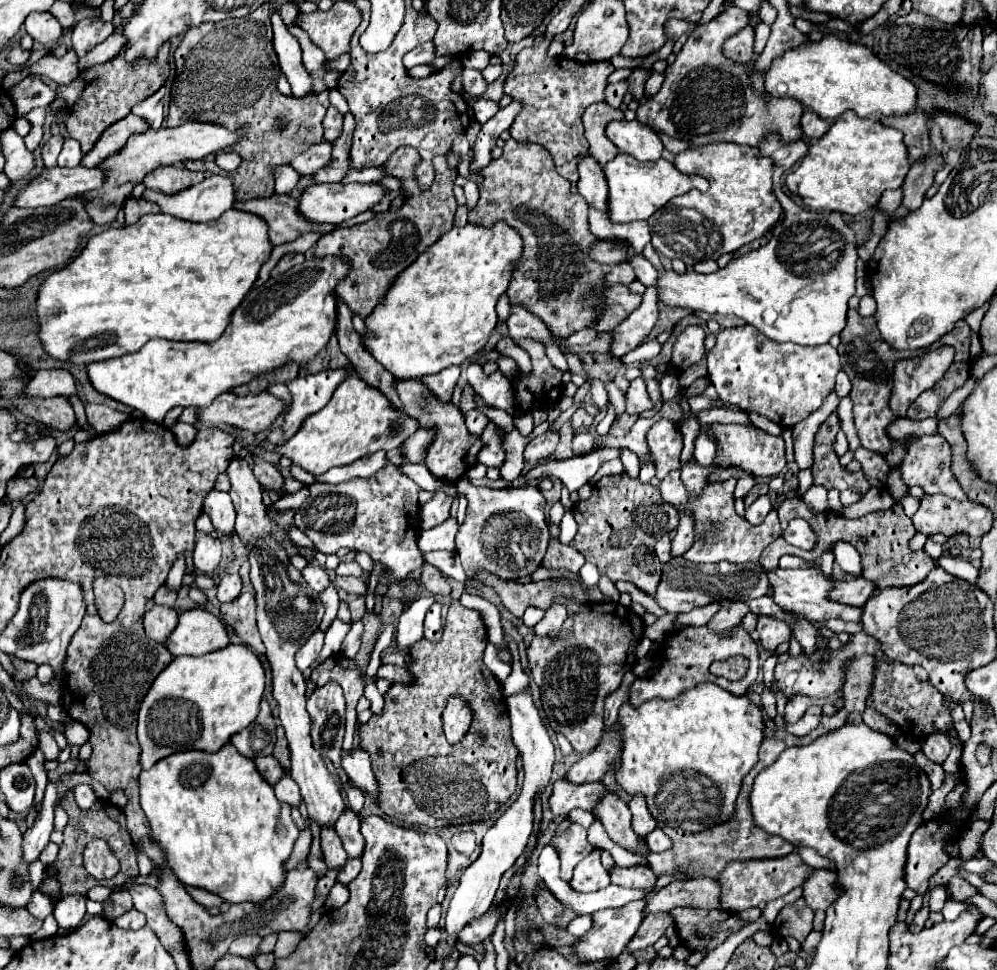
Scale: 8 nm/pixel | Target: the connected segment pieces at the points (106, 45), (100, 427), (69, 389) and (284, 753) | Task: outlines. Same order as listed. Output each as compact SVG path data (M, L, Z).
M116 29L106 41L102 41L98 47L94 47L92 53L88 53L84 59L80 59L80 69L88 69L98 63L110 61L112 57L118 55L118 51L122 49L124 43L126 43L126 37L124 37L122 29Z
M91 403L85 404L85 413L88 423L96 429L96 433L108 433L110 429L122 425L122 421L132 417L132 413L118 413L106 405Z
M48 369L44 371L44 377L36 377L26 385L22 391L24 397L72 397L78 395L74 377L64 369Z
M278 727L276 729L276 745L274 745L274 757L280 761L280 765L290 771L290 749L288 749L288 741L286 741L286 735L284 735L284 729Z

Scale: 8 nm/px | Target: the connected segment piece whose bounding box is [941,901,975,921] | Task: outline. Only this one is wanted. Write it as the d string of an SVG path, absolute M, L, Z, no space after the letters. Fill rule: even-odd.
M947 901L942 909L944 919L948 921L948 918L958 918L958 916L966 909L975 907L974 905L959 904L962 902Z

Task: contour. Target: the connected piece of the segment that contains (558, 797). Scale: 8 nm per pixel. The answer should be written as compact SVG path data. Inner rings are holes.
M558 779L554 783L552 795L548 799L550 811L554 817L568 817L572 809L586 809L592 811L594 805L604 795L606 787L604 783L586 783L586 785L572 785L564 779Z

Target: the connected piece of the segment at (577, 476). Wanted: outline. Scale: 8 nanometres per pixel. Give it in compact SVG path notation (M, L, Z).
M604 447L604 449L592 451L588 455L580 455L580 457L572 457L572 459L564 459L564 461L550 459L546 463L532 467L526 477L528 479L556 477L566 485L566 489L570 493L574 493L596 475L596 471L602 467L602 463L618 459L618 457L620 457L620 449Z

